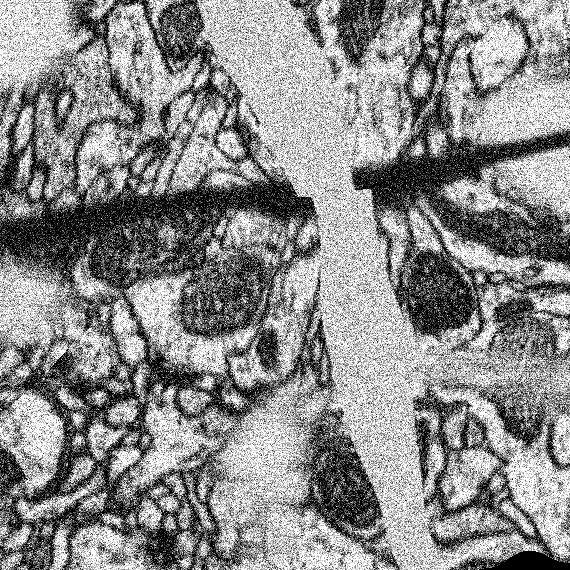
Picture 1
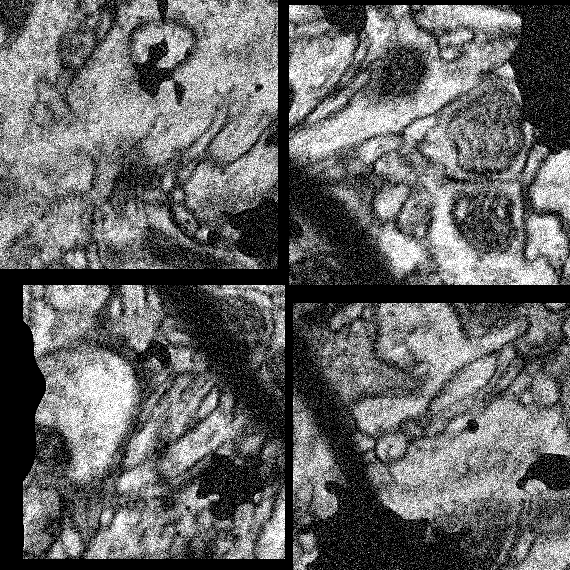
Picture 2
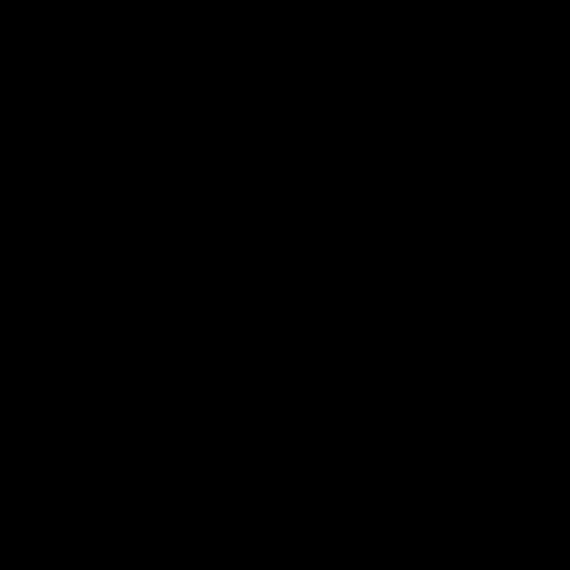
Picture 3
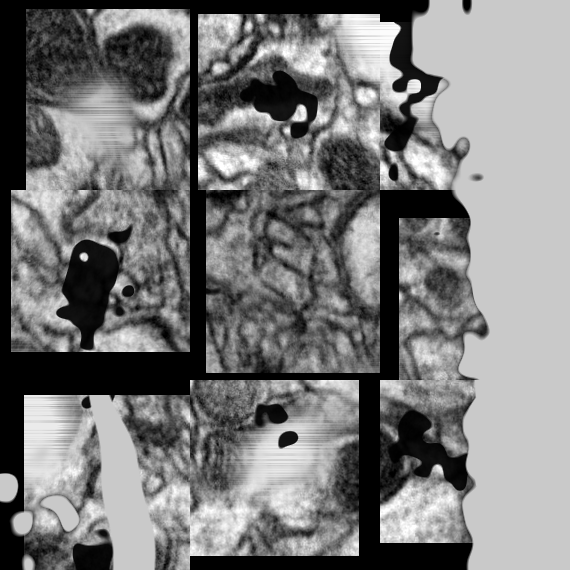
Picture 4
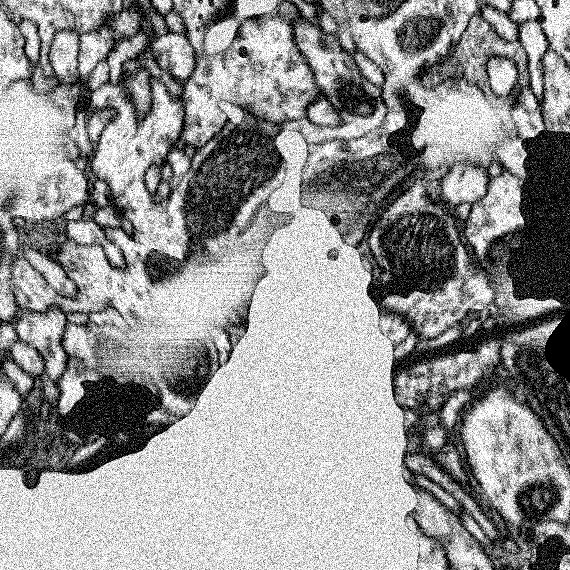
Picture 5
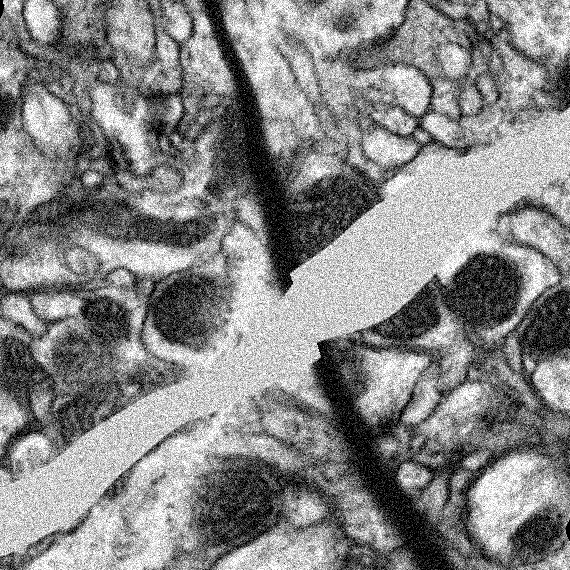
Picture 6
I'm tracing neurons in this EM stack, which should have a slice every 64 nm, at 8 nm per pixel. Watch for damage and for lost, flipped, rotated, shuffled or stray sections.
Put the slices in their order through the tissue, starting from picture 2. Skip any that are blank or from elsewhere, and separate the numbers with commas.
2, 4, 1, 6, 5

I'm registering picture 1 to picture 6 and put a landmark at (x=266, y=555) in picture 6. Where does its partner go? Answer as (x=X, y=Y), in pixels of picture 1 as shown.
(x=328, y=545)

